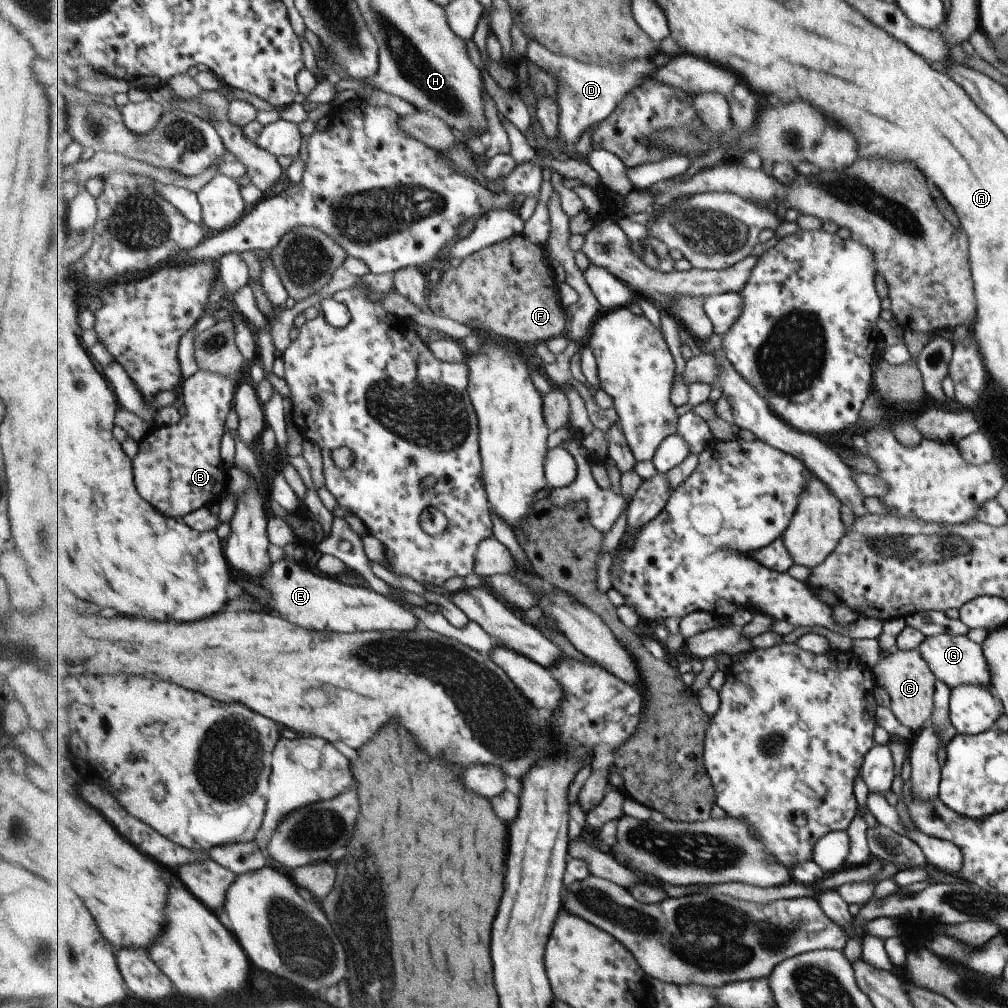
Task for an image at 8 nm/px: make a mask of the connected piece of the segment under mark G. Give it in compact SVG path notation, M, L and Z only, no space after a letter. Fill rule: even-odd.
M947 632L929 635L916 649L919 651L919 656L925 660L931 674L949 689L953 689L959 684L973 684L973 686L985 686L985 688L991 686L989 668L983 658L980 645L969 640L966 635L952 635Z

